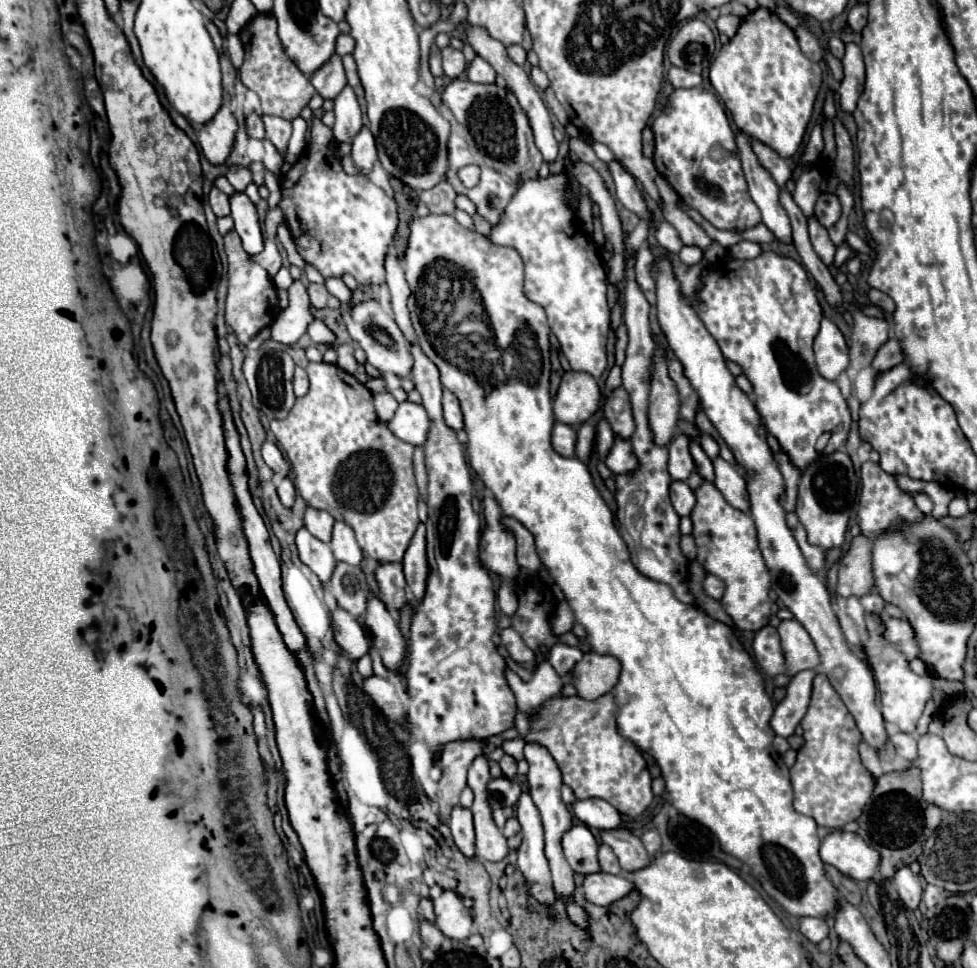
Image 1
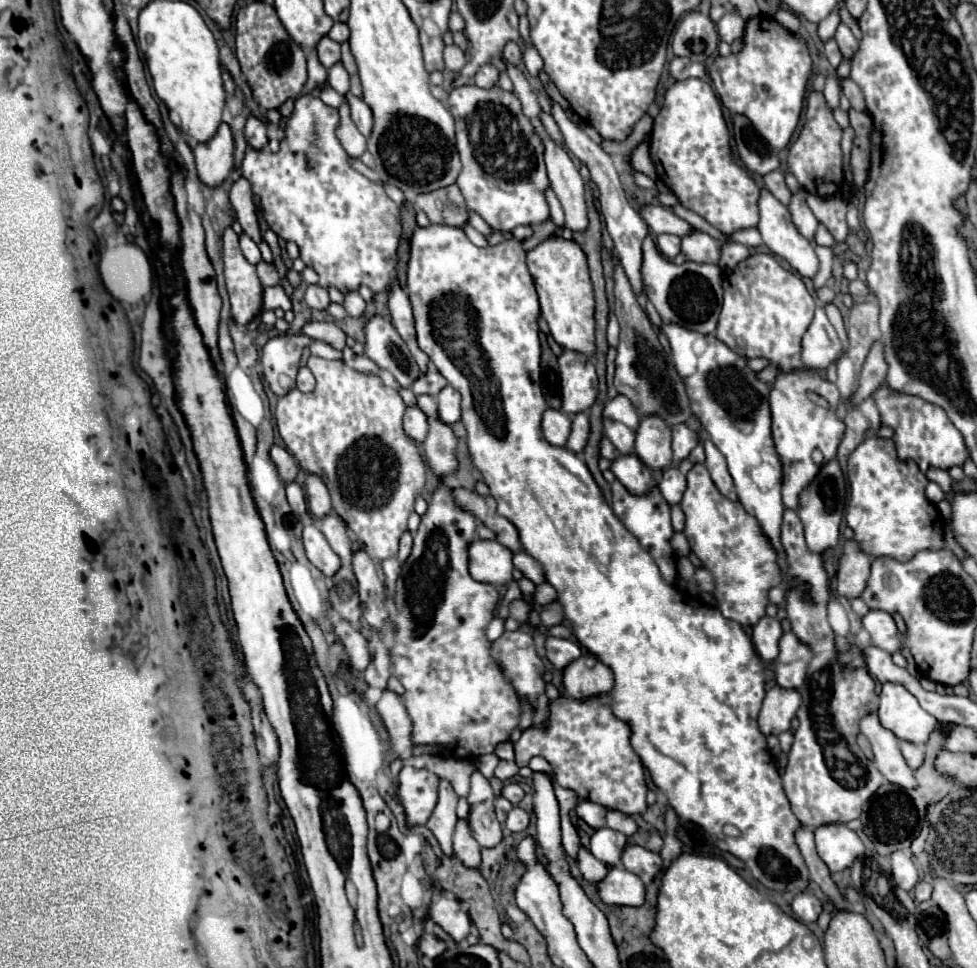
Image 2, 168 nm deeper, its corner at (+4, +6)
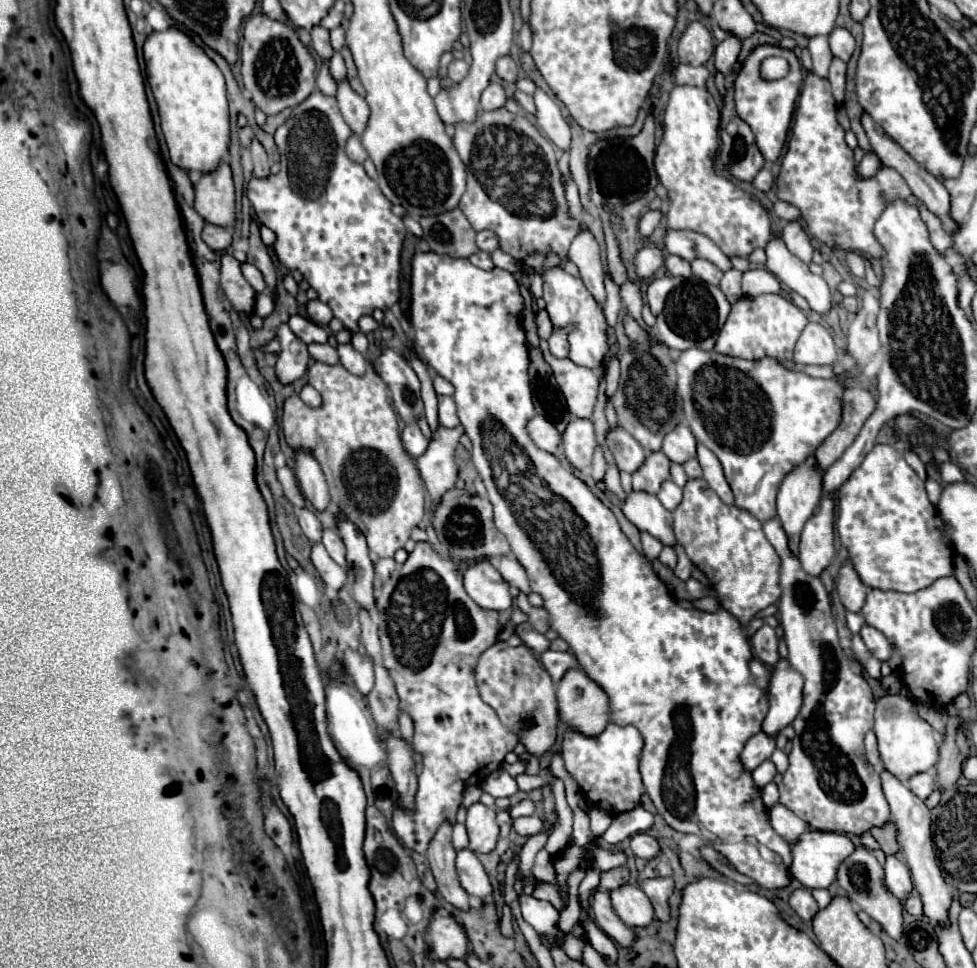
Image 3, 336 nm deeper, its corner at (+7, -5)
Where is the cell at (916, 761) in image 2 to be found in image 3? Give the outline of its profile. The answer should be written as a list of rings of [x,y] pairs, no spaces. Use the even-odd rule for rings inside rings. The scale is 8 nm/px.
[[[918,773],[906,785],[908,785],[908,789],[912,789],[912,793],[916,793],[916,797],[920,797],[924,801],[930,797],[930,793],[936,787],[932,773]]]

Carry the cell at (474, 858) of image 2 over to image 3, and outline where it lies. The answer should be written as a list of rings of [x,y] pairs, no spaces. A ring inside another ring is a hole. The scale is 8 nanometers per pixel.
[[[464,849],[464,851],[458,851],[458,857],[456,857],[456,869],[458,869],[458,877],[460,877],[460,883],[464,887],[464,891],[468,895],[474,895],[478,899],[486,899],[488,895],[492,895],[492,885],[490,885],[490,879],[482,867],[482,863],[478,861],[478,857],[474,855],[474,851],[470,849]]]

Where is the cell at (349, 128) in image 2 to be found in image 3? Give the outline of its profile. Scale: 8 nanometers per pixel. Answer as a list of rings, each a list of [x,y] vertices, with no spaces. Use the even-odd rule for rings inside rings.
[[[352,135],[352,137],[348,139],[348,143],[346,143],[346,155],[348,155],[352,161],[356,161],[356,163],[364,163],[364,161],[368,159],[368,153],[366,153],[366,149],[362,147],[358,135]]]

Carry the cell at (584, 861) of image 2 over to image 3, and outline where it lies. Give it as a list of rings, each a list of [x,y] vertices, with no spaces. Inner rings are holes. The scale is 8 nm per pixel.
[[[598,889],[592,895],[592,909],[590,913],[594,915],[598,927],[612,939],[616,941],[616,945],[630,949],[636,941],[636,933],[634,929],[630,929],[626,923],[620,921],[620,917],[616,915],[612,903],[610,903],[610,895],[604,889]]]

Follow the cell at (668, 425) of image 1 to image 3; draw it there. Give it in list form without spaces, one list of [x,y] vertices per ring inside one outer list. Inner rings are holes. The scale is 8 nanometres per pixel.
[[[662,451],[648,453],[644,465],[636,473],[632,473],[632,489],[656,495],[662,481],[666,481],[668,477],[670,477],[668,457]]]

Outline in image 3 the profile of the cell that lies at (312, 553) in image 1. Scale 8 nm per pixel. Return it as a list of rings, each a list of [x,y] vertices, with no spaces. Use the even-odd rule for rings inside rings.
[[[322,543],[312,545],[312,563],[328,587],[332,587],[336,591],[342,589],[342,585],[346,583],[346,569],[336,565],[336,561],[332,561],[332,557],[328,557]]]

